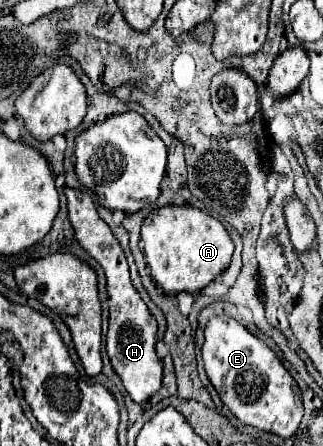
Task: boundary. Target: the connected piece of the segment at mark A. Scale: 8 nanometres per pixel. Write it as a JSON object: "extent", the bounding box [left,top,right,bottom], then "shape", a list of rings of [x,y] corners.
{"extent":[141,205,233,295],"shape":[[[167,205],[167,207],[159,207],[153,213],[147,215],[147,219],[141,225],[141,239],[145,241],[143,253],[145,253],[145,261],[151,269],[151,277],[153,281],[165,291],[165,295],[179,295],[179,293],[199,293],[201,289],[205,289],[217,275],[221,275],[229,263],[231,263],[231,255],[233,255],[233,241],[227,233],[227,229],[221,225],[221,221],[209,217],[207,213],[199,211],[197,207],[191,205]]]}

